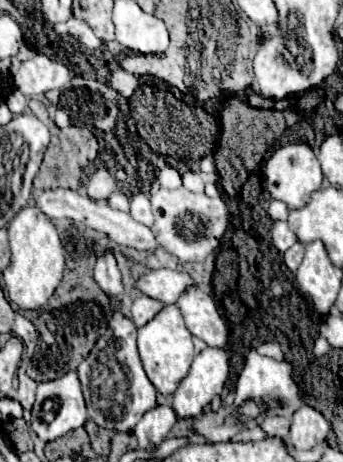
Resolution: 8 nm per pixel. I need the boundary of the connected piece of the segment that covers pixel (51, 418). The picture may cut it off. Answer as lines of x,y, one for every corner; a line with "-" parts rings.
71,371
55,381
47,381
47,383
39,383
37,387
37,399
31,411
31,421
29,427
31,431
43,441
53,441
57,437
63,437
65,433
83,427
87,421
87,409
85,409
85,401
83,401
83,393
81,393
81,385
77,379
77,373

